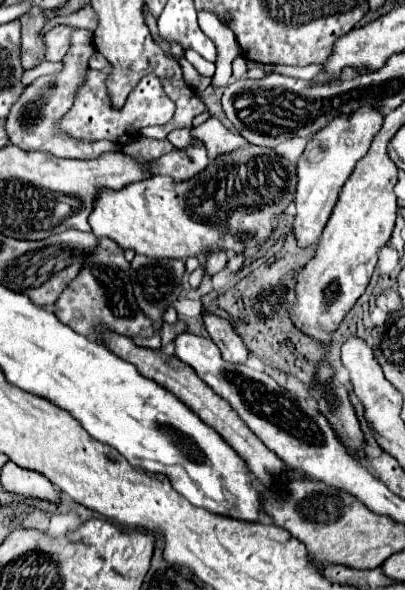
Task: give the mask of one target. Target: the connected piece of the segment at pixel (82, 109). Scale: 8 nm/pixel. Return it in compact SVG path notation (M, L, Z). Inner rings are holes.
M87 68L87 76L85 82L81 84L81 88L77 88L75 94L75 102L71 106L71 110L57 122L57 128L61 132L65 132L67 136L75 138L75 140L111 140L119 146L125 146L129 142L133 142L143 128L147 126L157 126L157 124L167 124L173 118L173 102L171 98L163 92L161 82L157 76L149 74L141 80L141 84L135 86L133 90L133 98L127 98L127 102L121 108L113 108L109 92L107 92L107 74L101 70L93 70Z

